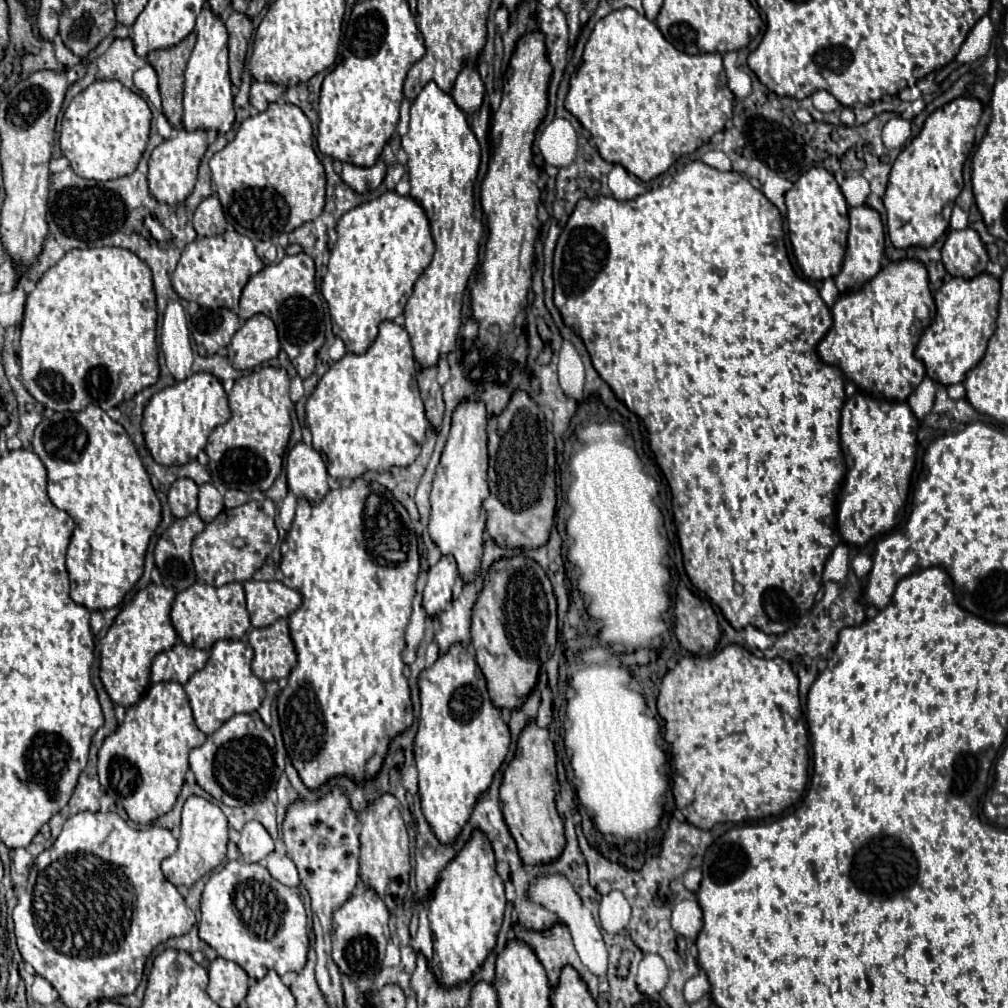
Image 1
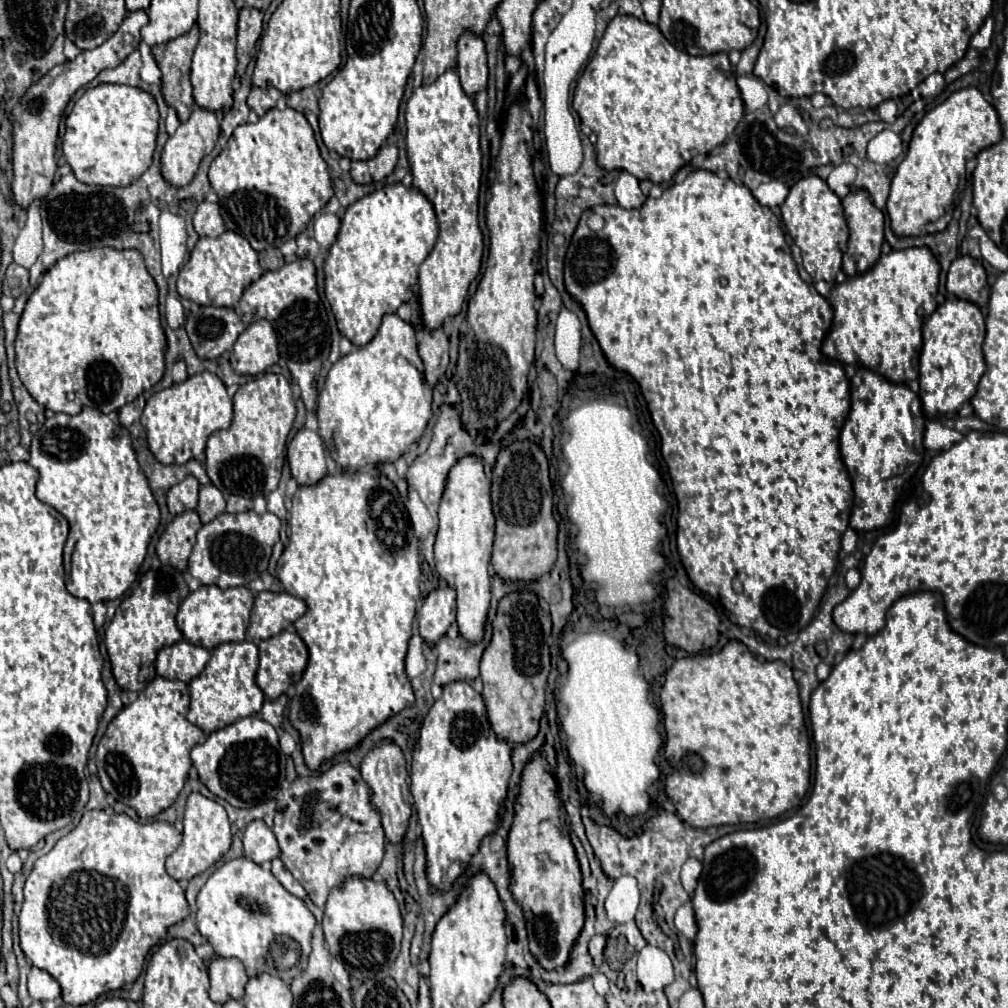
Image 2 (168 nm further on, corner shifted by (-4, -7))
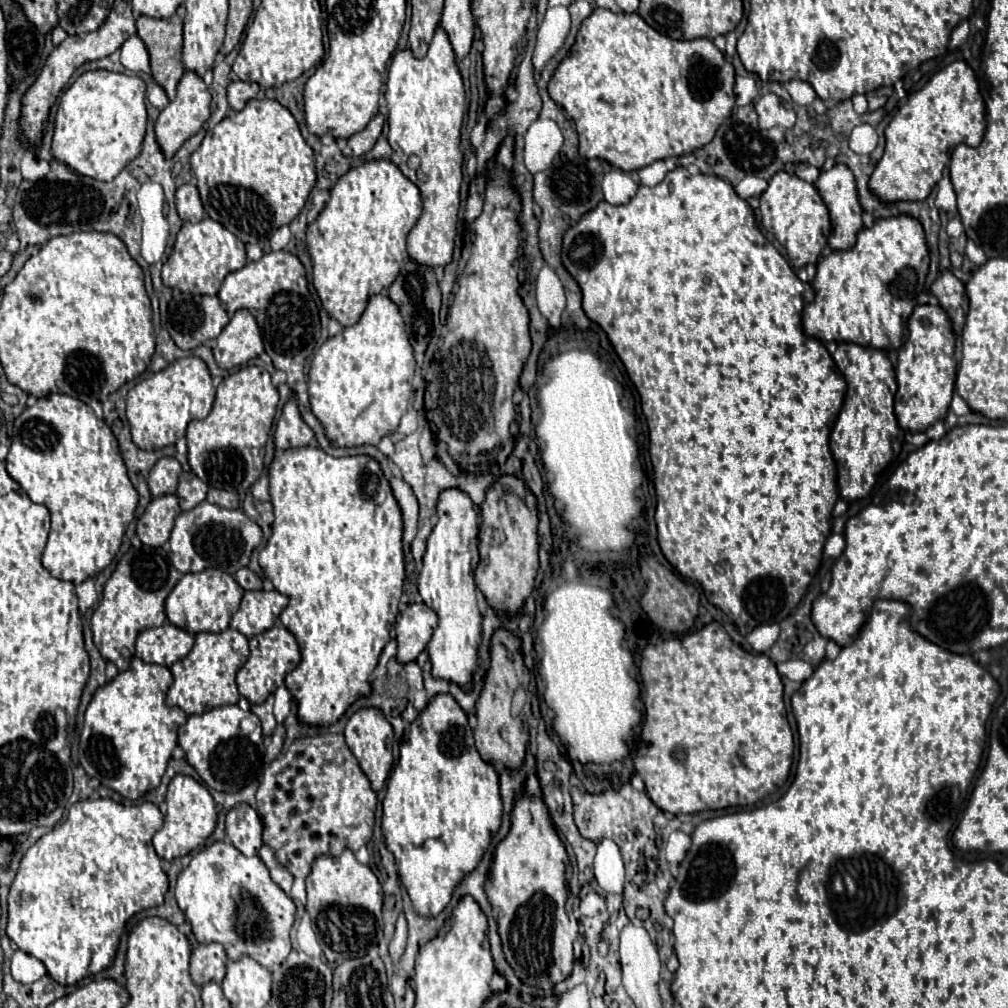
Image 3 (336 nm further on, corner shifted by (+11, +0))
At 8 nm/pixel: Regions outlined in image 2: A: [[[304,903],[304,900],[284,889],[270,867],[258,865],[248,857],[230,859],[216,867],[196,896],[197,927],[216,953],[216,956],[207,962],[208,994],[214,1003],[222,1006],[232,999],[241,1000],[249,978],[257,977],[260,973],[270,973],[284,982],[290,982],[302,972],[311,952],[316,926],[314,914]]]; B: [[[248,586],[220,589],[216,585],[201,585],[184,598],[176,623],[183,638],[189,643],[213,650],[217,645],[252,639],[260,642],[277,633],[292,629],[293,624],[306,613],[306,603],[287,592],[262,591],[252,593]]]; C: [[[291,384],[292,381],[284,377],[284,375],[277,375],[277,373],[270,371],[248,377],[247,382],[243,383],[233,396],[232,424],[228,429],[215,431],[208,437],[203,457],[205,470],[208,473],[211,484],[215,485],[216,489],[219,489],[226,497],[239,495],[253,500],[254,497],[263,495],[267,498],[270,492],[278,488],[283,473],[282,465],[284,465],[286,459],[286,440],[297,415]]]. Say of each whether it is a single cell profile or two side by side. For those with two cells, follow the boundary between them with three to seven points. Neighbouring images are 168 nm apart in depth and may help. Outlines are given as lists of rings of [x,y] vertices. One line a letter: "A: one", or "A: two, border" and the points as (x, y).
A: two, border (216, 956), (233, 956), (236, 958), (243, 965), (248, 978)
B: two, border (255, 594), (246, 629), (248, 638)
C: one

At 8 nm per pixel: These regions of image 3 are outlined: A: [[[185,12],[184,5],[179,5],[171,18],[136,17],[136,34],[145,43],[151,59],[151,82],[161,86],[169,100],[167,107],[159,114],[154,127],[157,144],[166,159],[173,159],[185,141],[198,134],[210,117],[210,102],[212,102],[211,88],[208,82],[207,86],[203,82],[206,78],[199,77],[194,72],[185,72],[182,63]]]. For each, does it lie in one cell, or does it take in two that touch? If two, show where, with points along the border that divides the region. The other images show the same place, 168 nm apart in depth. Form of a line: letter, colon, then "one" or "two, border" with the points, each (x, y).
A: two, border (185, 72), (178, 80), (175, 96), (169, 101)

